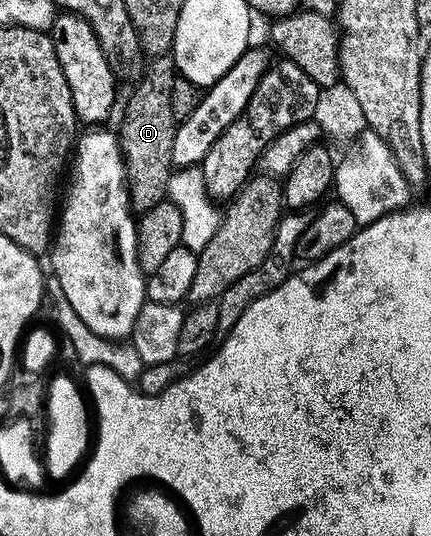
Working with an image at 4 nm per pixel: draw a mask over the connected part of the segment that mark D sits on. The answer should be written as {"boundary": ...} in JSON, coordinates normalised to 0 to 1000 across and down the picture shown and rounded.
{"boundary":[[[404,104],[355,106],[339,116],[341,131],[295,188],[285,235],[271,241],[285,308],[295,315],[295,358],[304,362],[304,388],[339,394],[390,373],[387,351],[401,321],[401,252],[411,231],[401,215],[397,172],[411,149]]]}

